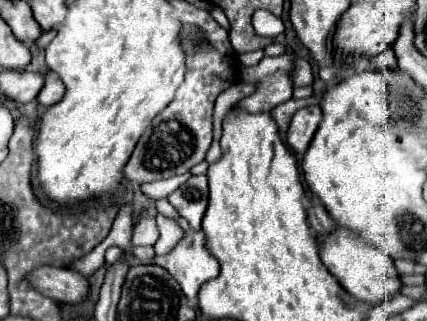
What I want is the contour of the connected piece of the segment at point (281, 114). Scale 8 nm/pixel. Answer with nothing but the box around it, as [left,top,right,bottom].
[272,95,322,133]

